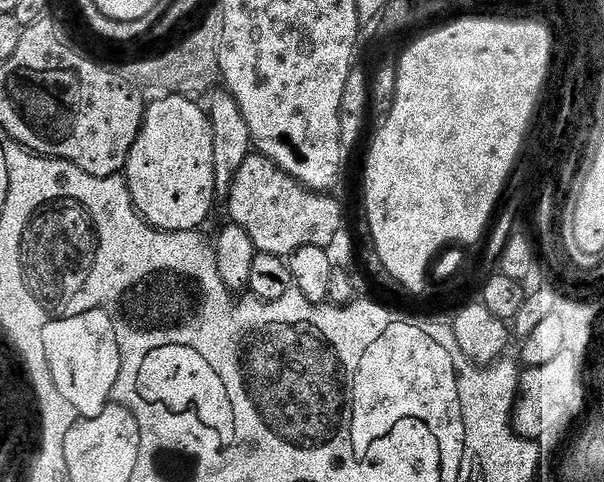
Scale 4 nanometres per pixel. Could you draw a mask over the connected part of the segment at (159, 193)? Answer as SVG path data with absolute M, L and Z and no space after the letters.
M164 94L144 109L144 121L138 138L130 150L126 179L132 204L147 224L164 232L195 232L203 229L212 203L218 199L214 174L214 134L207 111L195 99L175 94Z

